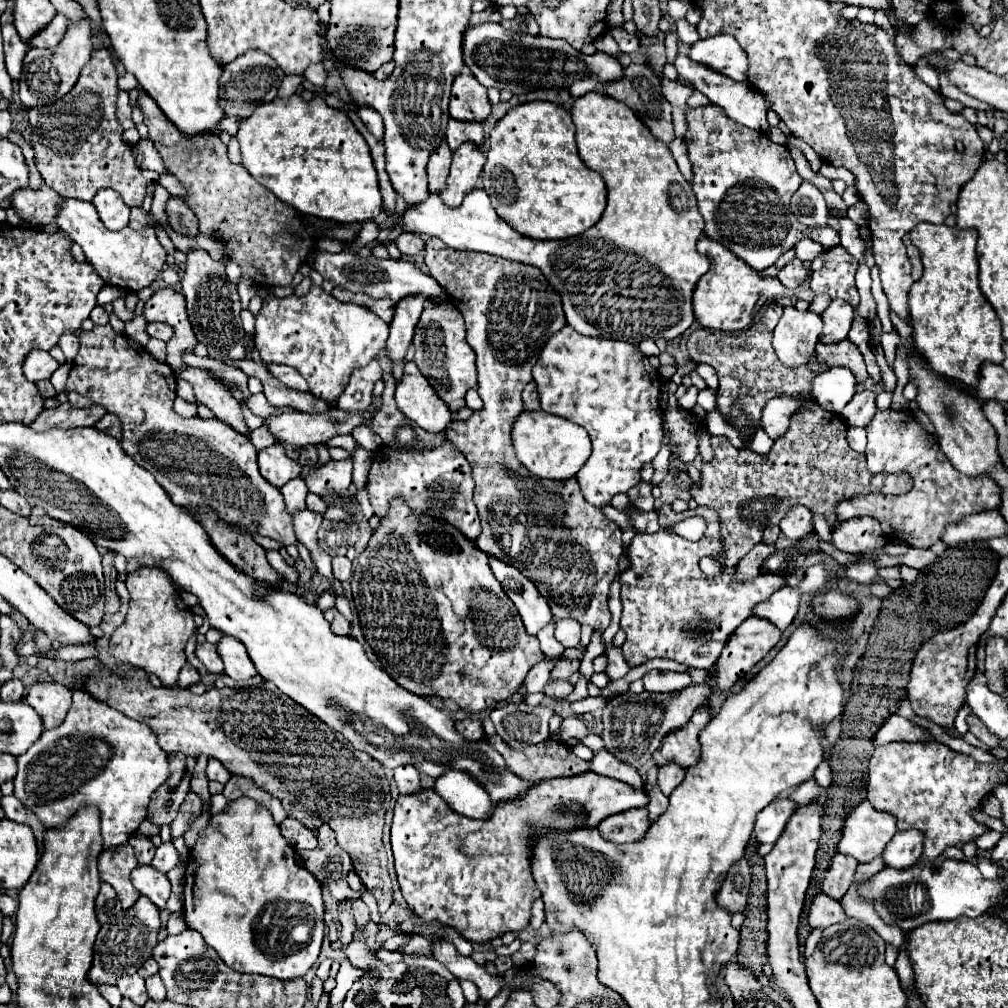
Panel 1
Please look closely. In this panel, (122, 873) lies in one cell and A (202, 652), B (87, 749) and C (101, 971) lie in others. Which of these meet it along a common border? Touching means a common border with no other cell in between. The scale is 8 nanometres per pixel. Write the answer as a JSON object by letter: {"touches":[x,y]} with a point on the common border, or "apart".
{"A":"apart","B":{"touches":[115,846]},"C":{"touches":[133,903]}}

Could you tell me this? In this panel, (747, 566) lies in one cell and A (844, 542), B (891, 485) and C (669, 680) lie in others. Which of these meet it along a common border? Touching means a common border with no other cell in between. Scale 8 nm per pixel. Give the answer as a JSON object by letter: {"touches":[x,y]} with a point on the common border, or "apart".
{"A":"apart","B":{"touches":[747,552]},"C":"apart"}

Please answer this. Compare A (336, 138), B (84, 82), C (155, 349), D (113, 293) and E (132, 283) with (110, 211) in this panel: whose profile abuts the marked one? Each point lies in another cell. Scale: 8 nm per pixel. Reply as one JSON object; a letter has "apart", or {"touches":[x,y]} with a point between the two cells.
{"A":"apart","B":{"touches":[115,191]},"C":"apart","D":"apart","E":{"touches":[103,222]}}

